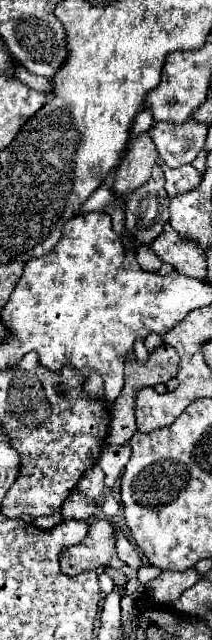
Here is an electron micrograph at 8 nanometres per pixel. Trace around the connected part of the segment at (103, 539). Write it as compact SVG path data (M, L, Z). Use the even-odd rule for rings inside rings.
M109 520L89 522L89 532L81 544L69 546L59 556L61 570L67 576L77 576L87 570L97 570L99 566L123 568L123 562L115 552L113 524Z

